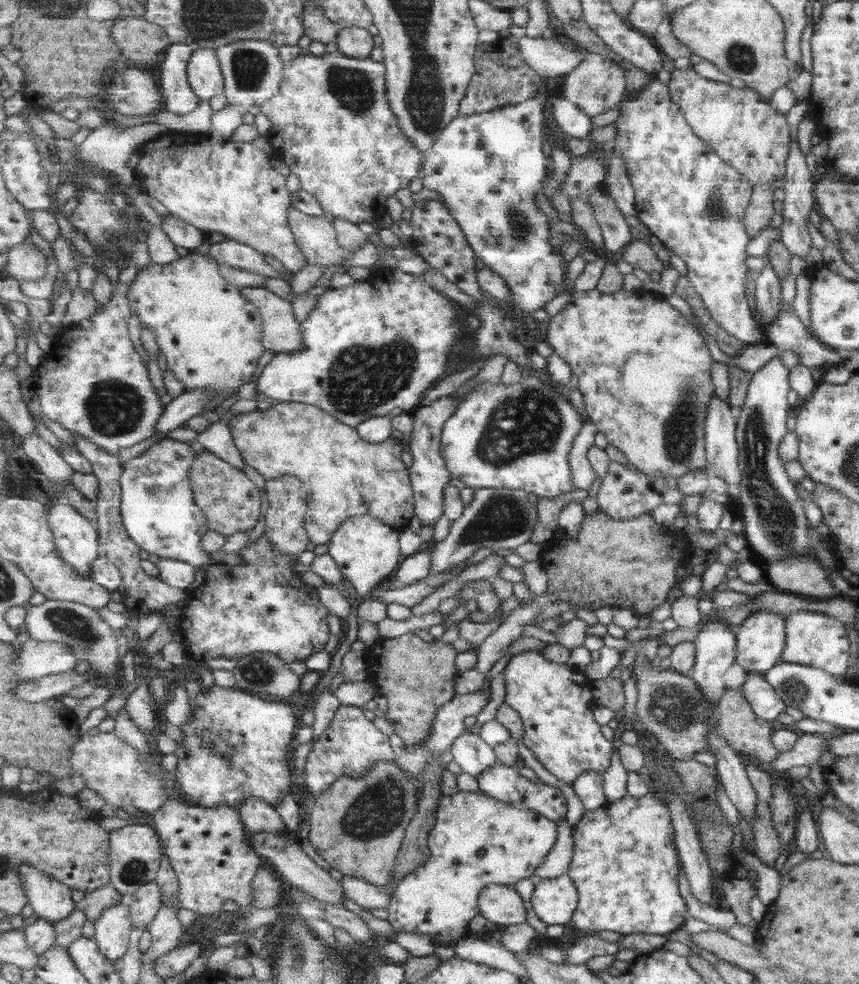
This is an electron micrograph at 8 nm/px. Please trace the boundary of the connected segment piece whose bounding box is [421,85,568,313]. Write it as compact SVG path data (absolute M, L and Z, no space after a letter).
M543 85L540 88L540 95L531 100L506 106L501 109L495 109L489 112L481 112L479 114L463 115L452 120L448 127L443 130L438 136L438 140L434 144L432 150L428 150L425 154L424 164L422 165L423 172L421 178L423 185L429 190L435 190L435 192L441 194L443 203L449 209L451 216L454 216L455 221L461 226L467 242L469 242L471 249L474 250L477 258L482 260L484 267L488 267L491 271L497 272L499 276L505 278L505 284L509 288L509 292L512 293L514 298L513 306L521 307L528 313L535 312L539 308L543 309L543 306L553 300L555 296L563 293L565 290L565 276L567 276L567 264L561 256L560 251L557 251L551 243L553 233L549 232L548 222L551 219L547 218L547 215L543 213L543 210L539 209L537 205L537 195L542 193L543 186L545 186L545 180L551 177L551 172L547 172L547 163L549 163L548 156L545 156L543 152L543 134L545 134L545 102L547 102L547 86Z

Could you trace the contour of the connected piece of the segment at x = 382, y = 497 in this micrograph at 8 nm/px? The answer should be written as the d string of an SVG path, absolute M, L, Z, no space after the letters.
M277 403L267 410L256 409L239 413L229 420L228 425L246 464L257 469L267 480L280 480L285 475L291 475L306 485L311 496L306 516L306 531L315 545L329 544L335 531L338 531L347 519L357 515L379 517L394 529L399 529L399 532L416 515L410 468L401 460L403 446L402 441L397 438L372 443L365 440L356 427L343 424L343 421L337 420L331 413L314 404L305 403Z

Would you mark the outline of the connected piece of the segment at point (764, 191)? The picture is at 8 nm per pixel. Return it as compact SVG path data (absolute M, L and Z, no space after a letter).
M754 185L753 194L750 195L750 204L747 205L743 221L745 222L747 236L755 238L769 225L770 219L774 216L771 199L773 188L770 185Z

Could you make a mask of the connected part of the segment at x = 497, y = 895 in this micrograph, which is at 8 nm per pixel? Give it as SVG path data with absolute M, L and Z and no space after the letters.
M490 884L479 895L480 914L500 927L526 923L525 902L513 885Z

